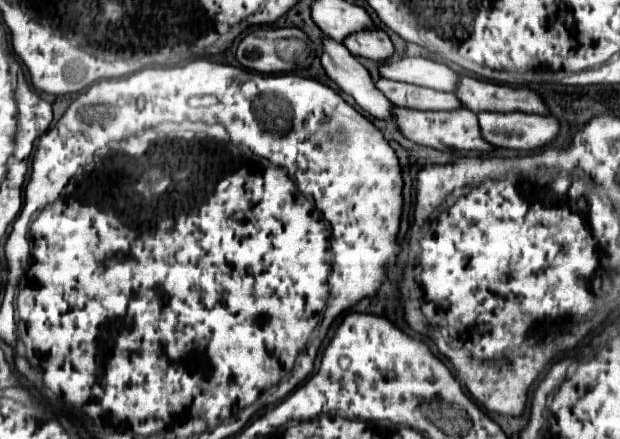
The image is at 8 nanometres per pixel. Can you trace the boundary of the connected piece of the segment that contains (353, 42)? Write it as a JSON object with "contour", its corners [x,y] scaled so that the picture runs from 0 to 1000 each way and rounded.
{"contour":[[[610,62],[574,71],[552,98],[561,107],[561,116],[568,116],[568,125],[581,125],[600,139],[619,139],[635,121],[629,84]]]}

